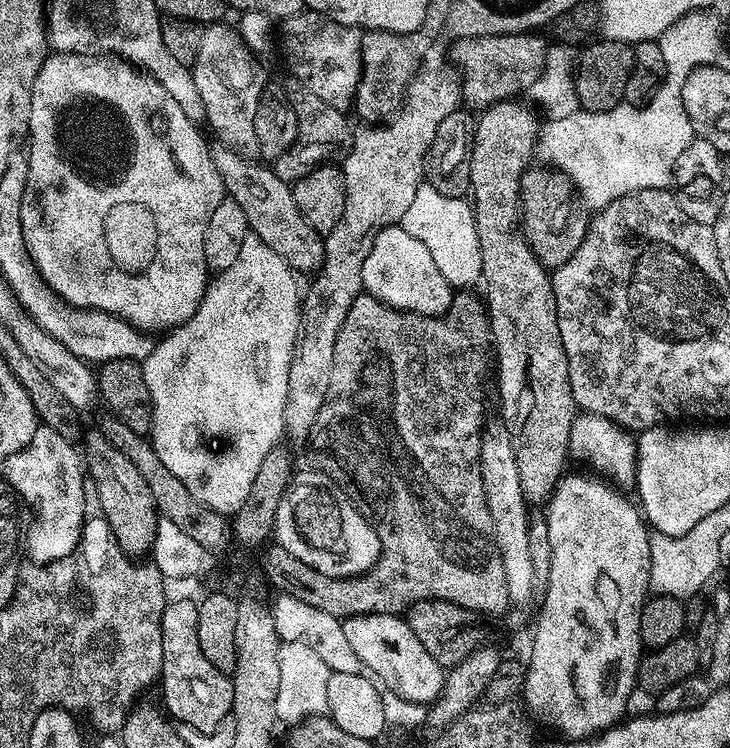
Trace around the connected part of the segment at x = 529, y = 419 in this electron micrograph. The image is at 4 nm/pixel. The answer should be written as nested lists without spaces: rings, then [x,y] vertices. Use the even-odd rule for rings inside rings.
[[[520,98],[503,100],[479,113],[470,154],[470,203],[476,219],[478,246],[482,250],[482,296],[488,309],[490,344],[496,347],[496,380],[500,383],[500,412],[504,415],[502,423],[512,439],[524,497],[529,505],[535,506],[547,501],[565,471],[564,458],[570,454],[571,424],[578,409],[570,390],[570,370],[566,350],[562,350],[562,334],[558,334],[552,277],[549,269],[538,262],[530,250],[520,223],[520,179],[533,163],[542,127],[541,121],[536,121],[537,113],[532,113],[522,101]]]

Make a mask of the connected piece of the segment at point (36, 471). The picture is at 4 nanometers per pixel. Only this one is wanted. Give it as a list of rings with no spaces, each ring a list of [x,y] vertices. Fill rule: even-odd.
[[[37,427],[34,438],[18,454],[10,454],[2,465],[2,472],[8,481],[7,487],[13,488],[21,501],[30,509],[31,520],[28,530],[28,546],[26,556],[31,563],[49,564],[58,558],[66,558],[78,546],[80,535],[84,529],[84,493],[86,491],[86,473],[82,463],[82,456],[79,451],[72,449],[69,437],[58,429]]]

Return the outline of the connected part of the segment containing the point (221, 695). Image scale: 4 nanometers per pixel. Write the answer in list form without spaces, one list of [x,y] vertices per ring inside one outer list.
[[[172,600],[159,613],[162,628],[162,670],[158,688],[164,691],[165,713],[177,725],[185,724],[194,730],[213,732],[218,722],[232,715],[234,690],[232,681],[220,670],[214,670],[198,646],[198,603],[193,600]]]

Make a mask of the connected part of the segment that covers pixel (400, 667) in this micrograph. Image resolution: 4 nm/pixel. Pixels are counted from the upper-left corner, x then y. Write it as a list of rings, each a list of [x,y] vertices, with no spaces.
[[[366,614],[347,617],[343,625],[346,639],[354,654],[362,658],[365,669],[387,691],[425,706],[440,697],[445,669],[438,662],[434,662],[430,654],[426,654],[426,646],[418,642],[418,637],[414,635],[414,630],[410,630],[407,619],[390,614]]]

